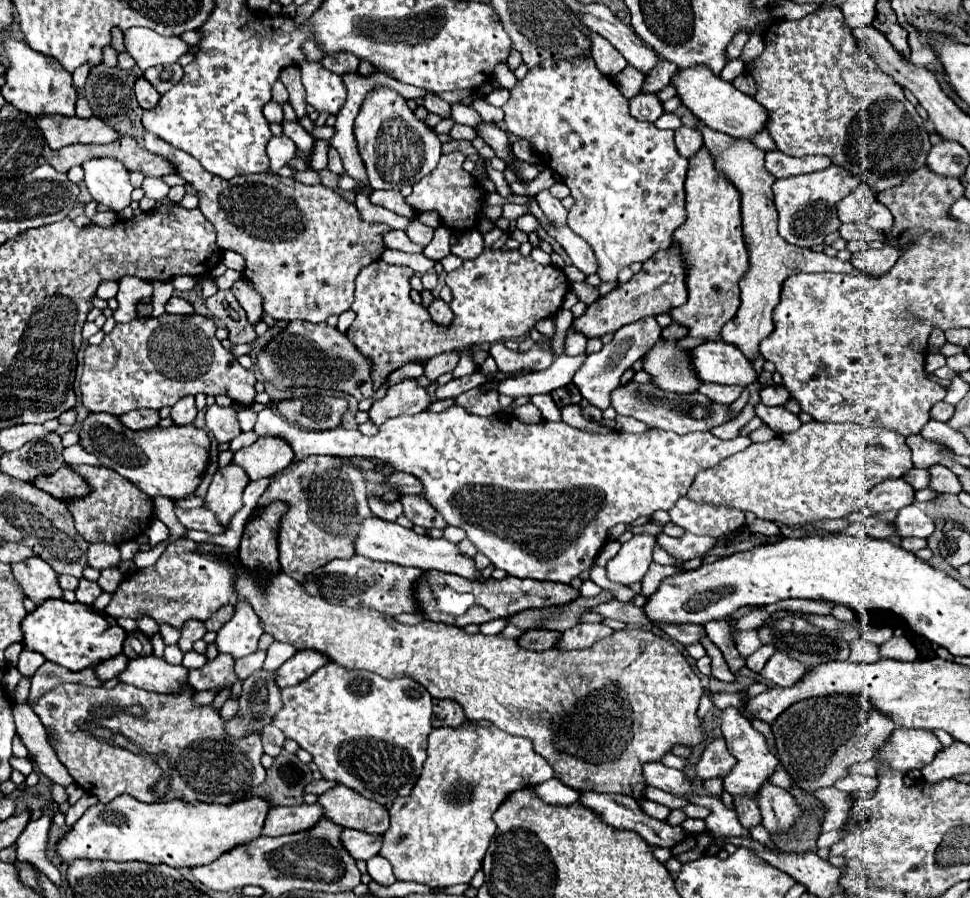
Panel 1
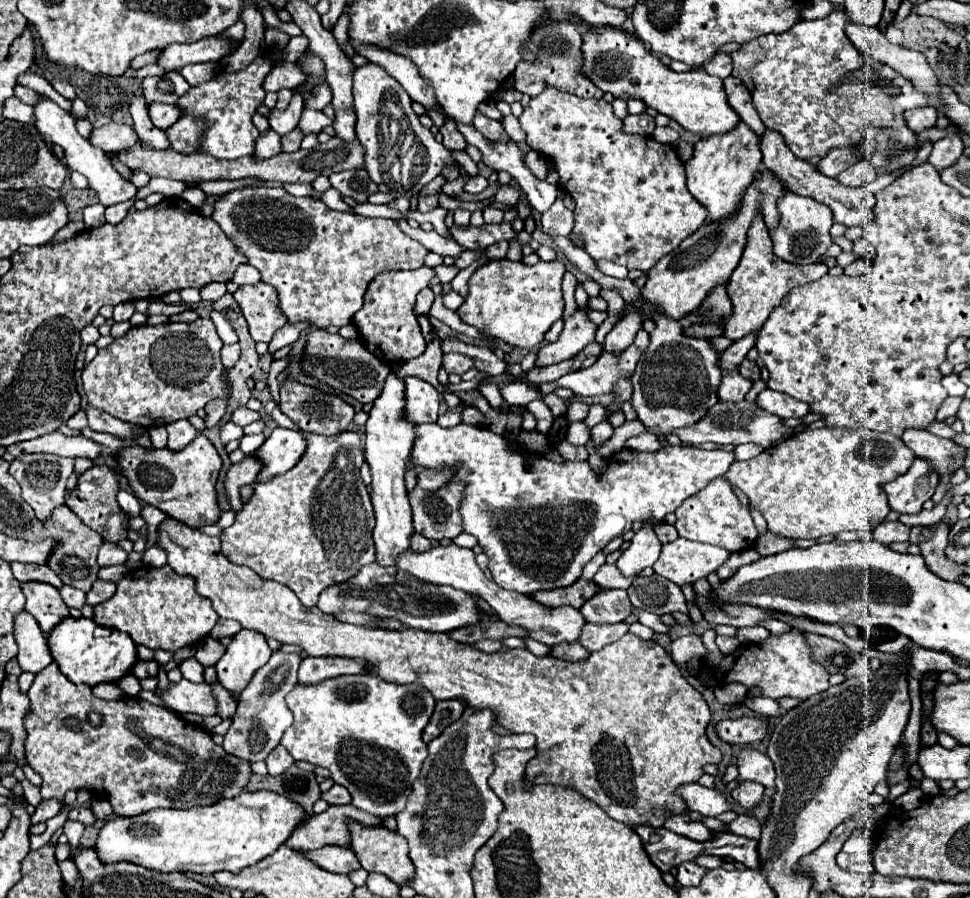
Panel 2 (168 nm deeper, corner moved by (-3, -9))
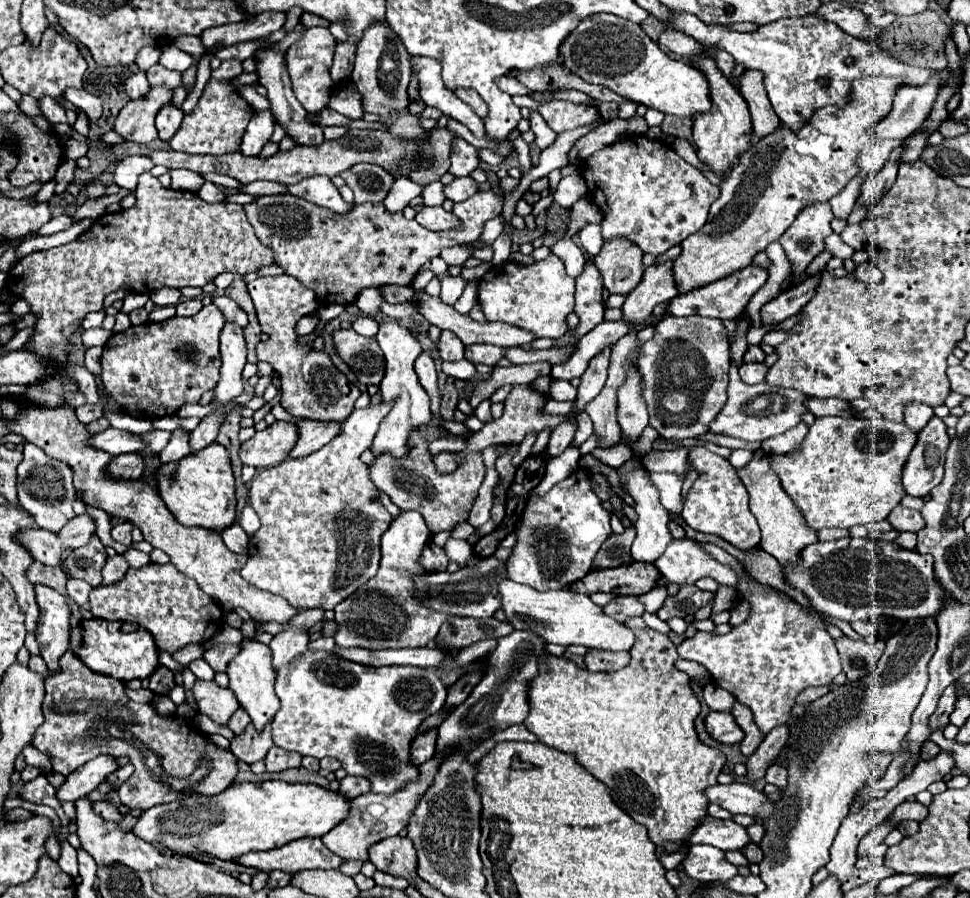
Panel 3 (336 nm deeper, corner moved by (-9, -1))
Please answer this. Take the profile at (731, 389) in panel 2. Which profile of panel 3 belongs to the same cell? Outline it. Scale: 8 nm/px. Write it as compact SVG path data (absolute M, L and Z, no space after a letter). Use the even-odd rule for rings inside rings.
M745 363L745 365L739 367L741 381L745 381L745 383L749 383L749 385L763 383L767 371L769 371L769 367L767 367L765 363Z

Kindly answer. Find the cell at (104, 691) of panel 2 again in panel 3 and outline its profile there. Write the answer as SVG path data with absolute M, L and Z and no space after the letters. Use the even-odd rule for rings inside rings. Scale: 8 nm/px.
M125 689L125 693L127 693L127 697L129 697L129 699L137 701L137 703L151 703L151 699L153 699L153 693L151 693L149 689L139 689L139 691Z

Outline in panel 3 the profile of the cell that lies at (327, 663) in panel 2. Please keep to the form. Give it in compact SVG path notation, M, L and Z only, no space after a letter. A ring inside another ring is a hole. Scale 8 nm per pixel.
M433 647L421 649L387 649L387 651L369 651L369 649L337 649L337 653L349 661L381 667L381 665L417 665L437 669L445 657L443 651Z

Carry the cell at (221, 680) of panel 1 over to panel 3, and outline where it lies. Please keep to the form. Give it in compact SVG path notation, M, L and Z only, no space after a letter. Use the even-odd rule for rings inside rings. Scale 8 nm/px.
M241 709L233 715L233 719L229 719L229 729L235 735L241 735L247 725L249 725L249 715L245 715L245 711L241 711Z

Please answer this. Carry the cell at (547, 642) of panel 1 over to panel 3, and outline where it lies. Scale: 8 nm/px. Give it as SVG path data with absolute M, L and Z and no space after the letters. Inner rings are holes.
M589 649L589 653L585 655L587 661L587 669L589 671L603 671L603 673L611 673L611 671L619 671L623 667L629 665L629 653L627 651L593 651Z

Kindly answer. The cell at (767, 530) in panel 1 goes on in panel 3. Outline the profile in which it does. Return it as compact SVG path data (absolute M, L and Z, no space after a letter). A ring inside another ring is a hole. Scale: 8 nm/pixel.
M737 449L733 450L728 460L734 468L740 469L745 467L745 465L747 465L752 458L752 452L745 449Z

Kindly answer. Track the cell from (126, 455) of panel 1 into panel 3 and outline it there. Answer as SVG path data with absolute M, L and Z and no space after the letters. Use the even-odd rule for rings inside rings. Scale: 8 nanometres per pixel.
M211 443L199 455L187 455L181 463L161 465L157 471L157 489L167 509L177 521L189 527L203 527L221 533L235 523L237 499L235 477L229 463L229 453L223 445Z

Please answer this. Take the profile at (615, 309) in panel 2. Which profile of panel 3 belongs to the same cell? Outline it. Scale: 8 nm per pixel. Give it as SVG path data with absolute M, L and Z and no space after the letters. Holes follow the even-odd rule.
M627 237L605 239L601 253L595 257L595 265L599 267L609 293L627 295L645 273L643 251Z

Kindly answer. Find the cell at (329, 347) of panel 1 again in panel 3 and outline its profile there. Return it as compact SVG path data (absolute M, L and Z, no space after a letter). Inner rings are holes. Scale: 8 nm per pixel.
M339 329L333 341L341 359L355 371L363 385L379 385L385 373L385 359L375 339L363 337L353 329Z

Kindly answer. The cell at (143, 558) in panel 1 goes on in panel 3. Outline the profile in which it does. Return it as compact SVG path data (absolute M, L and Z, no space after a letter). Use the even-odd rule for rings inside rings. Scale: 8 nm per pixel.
M121 521L121 523L117 523L117 525L111 529L111 537L113 537L115 541L123 543L123 545L131 545L132 530L133 525L131 525L131 523L125 523L125 521Z

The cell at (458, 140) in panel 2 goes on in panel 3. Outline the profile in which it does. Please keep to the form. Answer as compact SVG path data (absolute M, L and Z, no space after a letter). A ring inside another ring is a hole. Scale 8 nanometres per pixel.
M457 139L457 143L453 145L449 173L453 177L469 177L477 167L479 167L477 149L469 145L465 139Z

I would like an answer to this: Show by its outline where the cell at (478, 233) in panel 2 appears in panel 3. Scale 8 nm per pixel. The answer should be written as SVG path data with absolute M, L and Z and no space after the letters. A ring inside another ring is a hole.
M423 207L415 219L419 225L431 231L447 231L457 227L457 217L453 213L447 213L443 207Z

